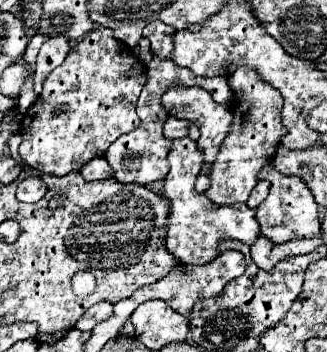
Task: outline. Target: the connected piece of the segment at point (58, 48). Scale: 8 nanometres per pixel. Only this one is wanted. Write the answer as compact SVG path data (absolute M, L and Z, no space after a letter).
M64 36L46 38L46 42L42 44L42 48L38 52L38 62L36 62L36 76L34 76L34 92L36 94L42 92L42 84L44 84L46 76L64 62L68 52L70 52L68 38L64 38Z

